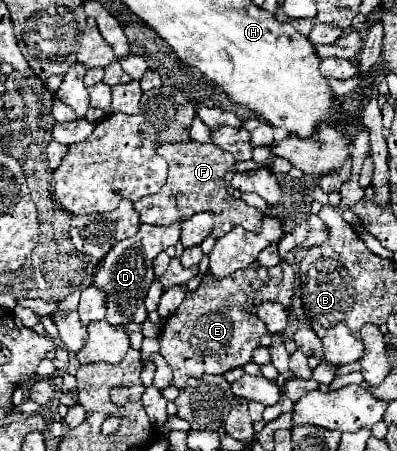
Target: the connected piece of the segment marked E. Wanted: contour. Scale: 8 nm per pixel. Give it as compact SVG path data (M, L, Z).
M260 262L244 270L236 270L230 276L214 278L204 274L200 286L186 294L180 308L162 326L160 354L172 368L172 386L184 388L186 380L202 374L224 374L236 366L244 366L252 360L252 350L258 348L262 334L266 334L264 322L244 310L246 296L268 282L268 268Z

